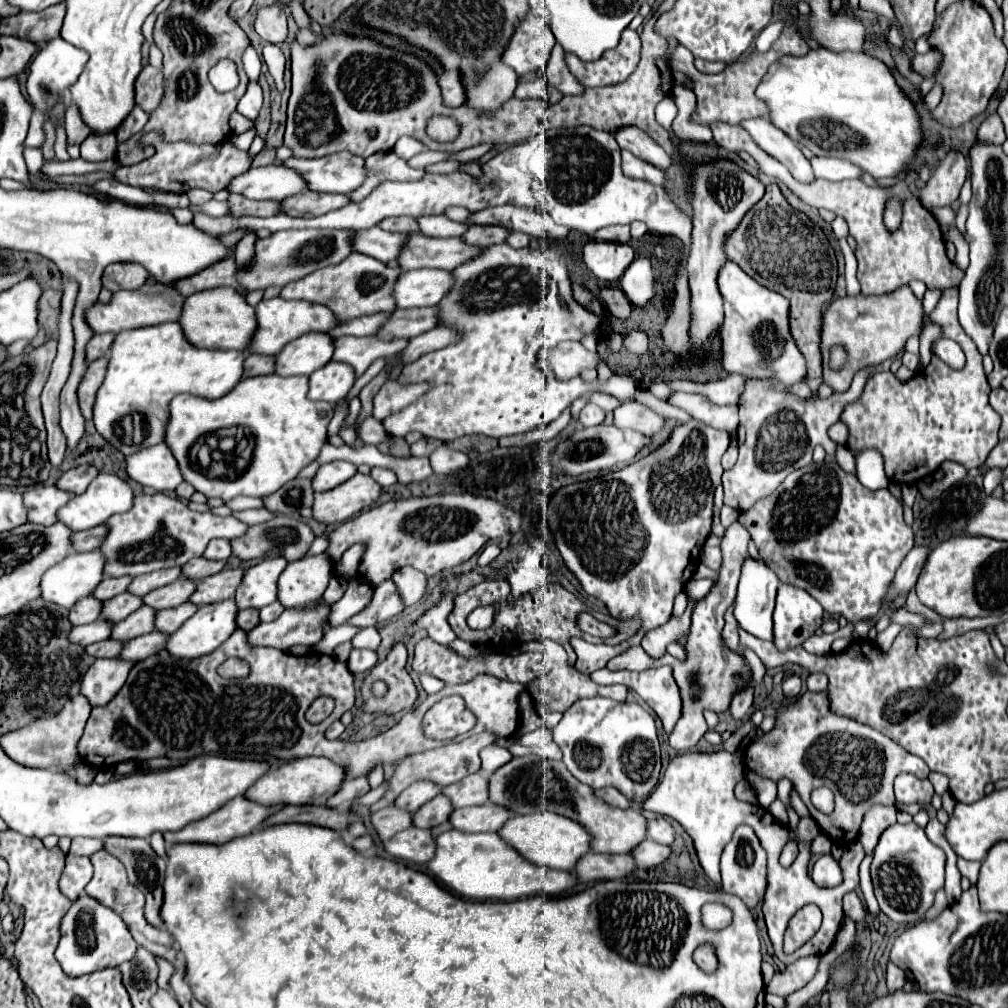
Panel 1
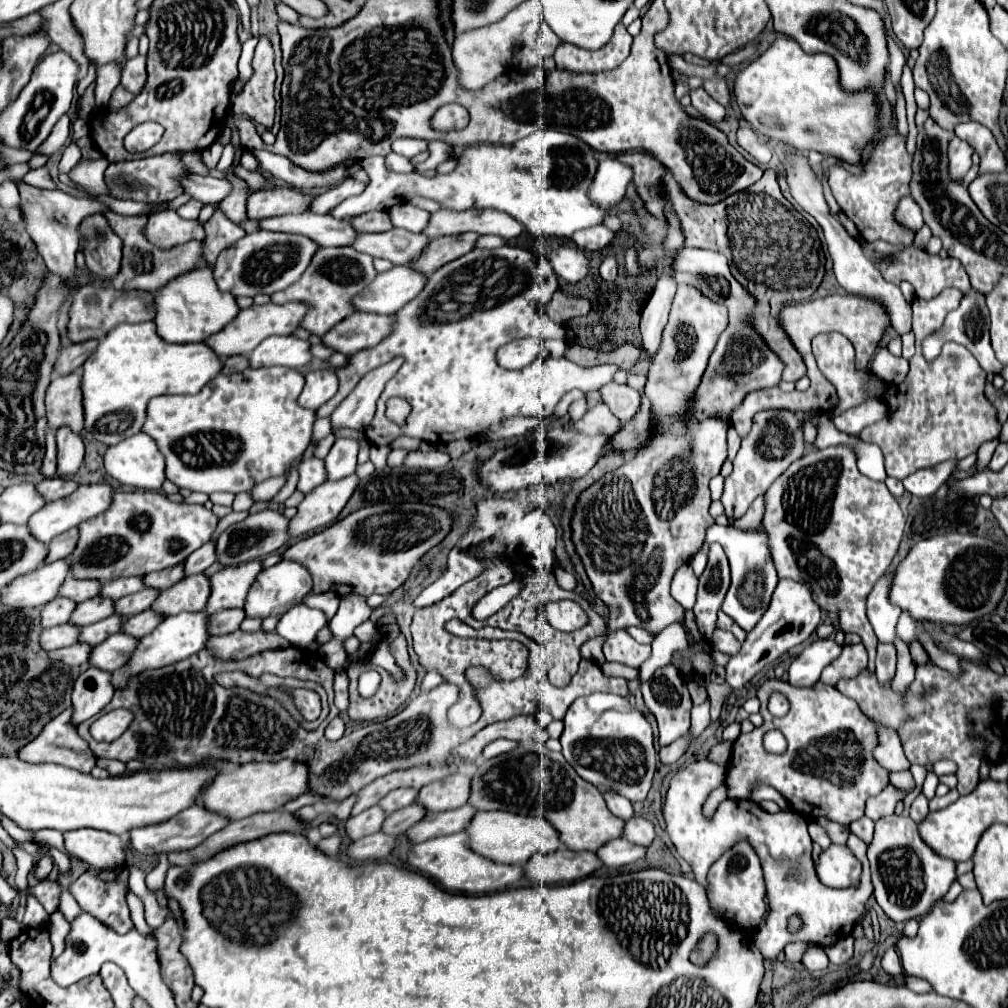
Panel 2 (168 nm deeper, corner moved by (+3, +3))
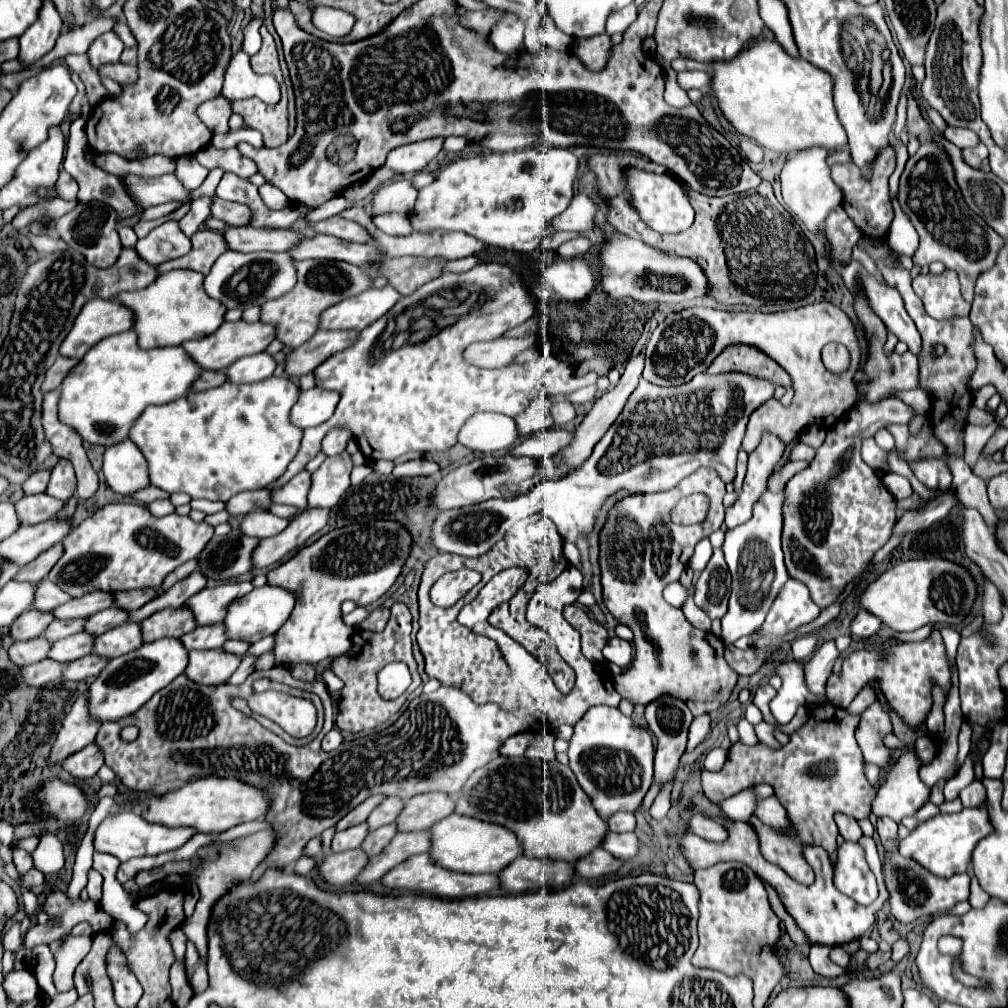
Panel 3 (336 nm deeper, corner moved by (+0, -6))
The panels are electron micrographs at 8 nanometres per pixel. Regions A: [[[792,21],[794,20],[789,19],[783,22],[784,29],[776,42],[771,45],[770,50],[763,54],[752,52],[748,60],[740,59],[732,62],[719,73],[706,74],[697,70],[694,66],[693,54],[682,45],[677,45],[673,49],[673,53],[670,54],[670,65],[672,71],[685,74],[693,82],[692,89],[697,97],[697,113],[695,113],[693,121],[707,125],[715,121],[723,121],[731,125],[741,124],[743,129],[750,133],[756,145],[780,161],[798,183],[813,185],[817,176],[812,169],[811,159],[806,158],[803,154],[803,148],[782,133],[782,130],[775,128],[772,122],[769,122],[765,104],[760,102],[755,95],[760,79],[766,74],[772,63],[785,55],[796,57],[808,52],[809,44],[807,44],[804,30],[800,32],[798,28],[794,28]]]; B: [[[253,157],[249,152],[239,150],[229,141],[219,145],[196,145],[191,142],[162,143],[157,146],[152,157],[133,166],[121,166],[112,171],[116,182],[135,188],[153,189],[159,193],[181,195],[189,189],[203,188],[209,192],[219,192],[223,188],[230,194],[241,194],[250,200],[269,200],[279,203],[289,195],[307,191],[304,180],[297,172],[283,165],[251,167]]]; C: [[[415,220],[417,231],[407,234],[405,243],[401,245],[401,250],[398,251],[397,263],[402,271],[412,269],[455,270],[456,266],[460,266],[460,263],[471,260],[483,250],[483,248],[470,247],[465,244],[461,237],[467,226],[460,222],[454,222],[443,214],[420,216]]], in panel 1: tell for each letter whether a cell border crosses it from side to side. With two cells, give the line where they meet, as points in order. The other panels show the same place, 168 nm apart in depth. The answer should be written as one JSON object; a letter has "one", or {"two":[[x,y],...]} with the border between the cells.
{"A":{"two":[[767,118],[765,116],[750,117],[740,123]]},"B":{"two":[[251,167],[243,173],[236,175],[225,187]]},"C":{"two":[[417,230],[419,233],[430,236],[454,235],[460,237]]}}

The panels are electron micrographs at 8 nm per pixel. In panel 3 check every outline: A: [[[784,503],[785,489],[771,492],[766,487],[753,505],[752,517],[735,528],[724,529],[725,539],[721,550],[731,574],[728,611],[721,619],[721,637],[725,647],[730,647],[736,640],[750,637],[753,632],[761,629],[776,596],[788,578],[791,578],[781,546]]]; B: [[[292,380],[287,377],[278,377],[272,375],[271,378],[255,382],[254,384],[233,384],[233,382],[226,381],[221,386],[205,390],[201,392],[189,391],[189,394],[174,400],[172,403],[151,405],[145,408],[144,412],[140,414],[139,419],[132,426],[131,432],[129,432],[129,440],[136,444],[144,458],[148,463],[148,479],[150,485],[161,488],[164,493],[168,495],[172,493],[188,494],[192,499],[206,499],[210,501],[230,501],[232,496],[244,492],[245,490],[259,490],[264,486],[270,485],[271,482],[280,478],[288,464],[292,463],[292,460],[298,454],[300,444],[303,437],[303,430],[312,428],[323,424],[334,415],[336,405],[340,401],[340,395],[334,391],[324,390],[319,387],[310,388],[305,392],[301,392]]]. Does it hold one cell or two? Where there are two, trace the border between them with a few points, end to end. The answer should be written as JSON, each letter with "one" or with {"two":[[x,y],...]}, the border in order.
{"A":"one","B":{"two":[[301,392],[291,406],[288,418],[302,430]]}}

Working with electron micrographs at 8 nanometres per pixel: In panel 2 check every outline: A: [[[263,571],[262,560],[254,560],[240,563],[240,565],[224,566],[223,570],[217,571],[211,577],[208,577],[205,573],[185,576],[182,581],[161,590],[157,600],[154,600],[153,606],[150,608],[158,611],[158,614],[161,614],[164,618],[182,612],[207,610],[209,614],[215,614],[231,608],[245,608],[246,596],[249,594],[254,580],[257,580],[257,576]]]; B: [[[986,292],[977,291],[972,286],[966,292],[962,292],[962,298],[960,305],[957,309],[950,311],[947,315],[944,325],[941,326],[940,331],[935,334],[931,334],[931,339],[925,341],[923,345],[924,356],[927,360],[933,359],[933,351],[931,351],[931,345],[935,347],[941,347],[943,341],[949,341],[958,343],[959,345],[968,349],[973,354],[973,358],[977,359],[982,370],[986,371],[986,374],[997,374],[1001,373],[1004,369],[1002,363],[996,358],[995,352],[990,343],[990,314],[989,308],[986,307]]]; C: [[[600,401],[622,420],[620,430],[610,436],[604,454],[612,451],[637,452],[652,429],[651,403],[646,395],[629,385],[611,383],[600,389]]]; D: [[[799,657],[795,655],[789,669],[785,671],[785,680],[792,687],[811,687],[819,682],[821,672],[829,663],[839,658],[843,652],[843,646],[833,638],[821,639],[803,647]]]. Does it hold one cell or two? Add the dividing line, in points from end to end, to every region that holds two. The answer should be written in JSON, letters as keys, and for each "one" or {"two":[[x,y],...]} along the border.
{"A":{"two":[[210,577],[209,596],[205,604],[206,609]]},"B":"one","C":{"two":[[642,394],[637,412],[629,419],[622,421]]},"D":"one"}

